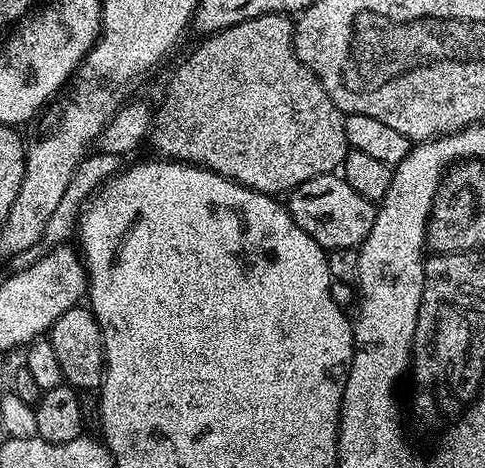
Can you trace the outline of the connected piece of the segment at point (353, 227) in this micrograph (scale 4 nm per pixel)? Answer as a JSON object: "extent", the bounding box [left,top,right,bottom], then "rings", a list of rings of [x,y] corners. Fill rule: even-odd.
{"extent":[287,173,377,252],"rings":[[[336,173],[303,180],[303,184],[289,191],[287,205],[295,224],[299,224],[299,228],[303,228],[303,232],[311,235],[327,252],[360,247],[371,232],[377,215],[377,206],[359,196],[359,192]]]}

